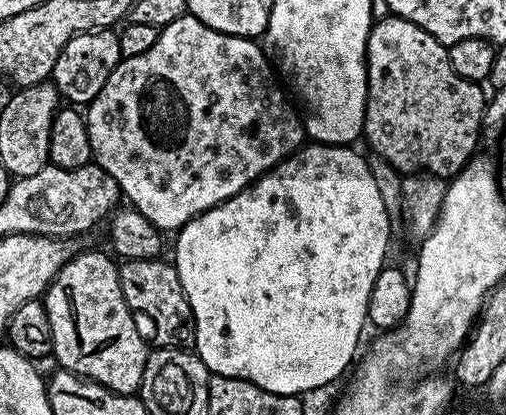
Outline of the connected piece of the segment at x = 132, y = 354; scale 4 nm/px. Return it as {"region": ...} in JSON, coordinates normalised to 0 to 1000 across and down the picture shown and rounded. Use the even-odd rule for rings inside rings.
{"region":[[[209,607],[206,610],[156,610],[150,619],[146,612],[93,689],[89,733],[97,759],[97,788],[105,788],[105,860],[125,877],[119,882],[130,896],[190,918],[221,947],[259,952],[281,930],[294,831],[283,824],[283,812],[275,805],[275,783],[267,776],[273,773],[269,757],[251,737],[251,723],[239,701],[235,639]]]}

